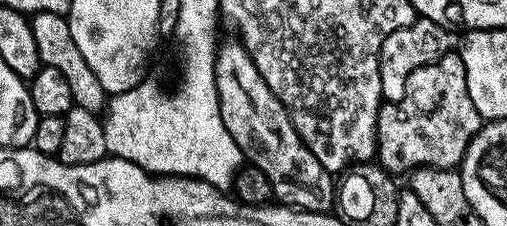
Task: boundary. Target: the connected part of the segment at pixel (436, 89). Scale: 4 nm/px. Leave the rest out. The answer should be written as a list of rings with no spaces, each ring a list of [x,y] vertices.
[[[446,53],[407,77],[403,101],[382,106],[377,115],[375,159],[390,173],[408,173],[414,167],[456,168],[482,126],[481,115],[467,93],[467,73],[460,54]]]

